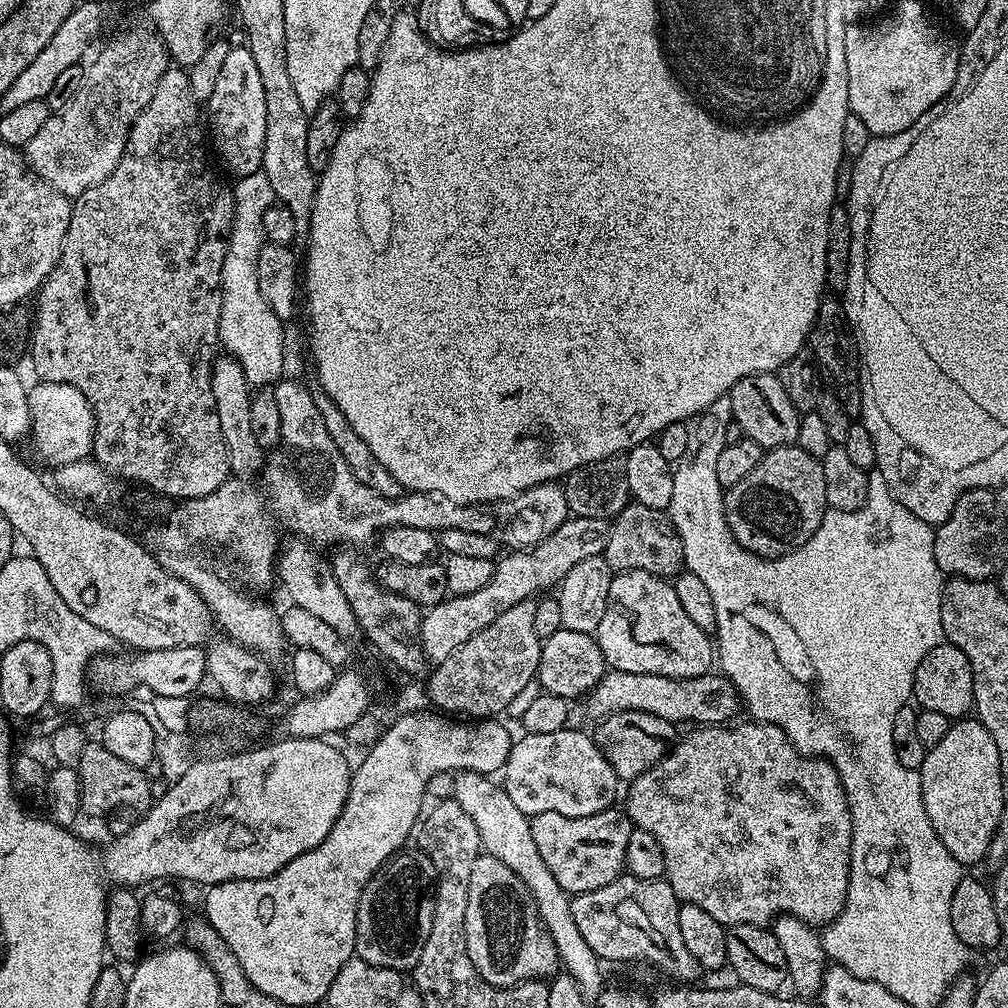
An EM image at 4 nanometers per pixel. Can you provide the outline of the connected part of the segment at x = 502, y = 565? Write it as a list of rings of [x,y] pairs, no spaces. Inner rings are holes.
[[[572,516],[554,530],[554,534],[546,537],[542,543],[531,550],[512,550],[501,555],[495,561],[490,582],[482,586],[482,590],[474,590],[474,594],[465,596],[449,595],[438,604],[433,604],[421,615],[418,629],[418,642],[425,657],[440,663],[456,648],[462,646],[474,634],[484,630],[490,622],[494,622],[516,603],[547,593],[555,589],[564,580],[570,570],[582,559],[599,556],[603,553],[608,541],[609,521],[598,518],[582,518]]]

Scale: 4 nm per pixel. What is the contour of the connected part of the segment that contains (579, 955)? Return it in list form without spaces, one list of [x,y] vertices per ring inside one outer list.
[[[461,772],[455,777],[454,799],[470,814],[470,819],[478,830],[481,849],[487,855],[498,858],[498,862],[510,866],[514,874],[528,888],[529,894],[534,898],[536,909],[540,915],[540,920],[544,923],[544,928],[550,934],[550,938],[556,947],[556,959],[559,967],[582,990],[582,994],[589,1002],[594,1002],[600,997],[600,991],[606,987],[604,972],[600,969],[600,960],[597,949],[582,938],[578,931],[578,926],[572,917],[572,901],[569,893],[558,886],[554,874],[546,870],[546,862],[542,862],[542,854],[538,854],[538,846],[534,846],[532,837],[532,821],[514,802],[510,799],[510,794],[495,779],[478,772]]]

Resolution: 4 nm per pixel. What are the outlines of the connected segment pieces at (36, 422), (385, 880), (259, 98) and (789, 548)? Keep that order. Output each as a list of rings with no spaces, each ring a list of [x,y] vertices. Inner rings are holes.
[[[40,380],[28,388],[28,406],[30,408],[30,441],[36,452],[51,466],[69,464],[78,460],[87,460],[92,456],[92,443],[96,429],[96,414],[92,403],[69,384],[59,384],[49,380]]]
[[[401,850],[392,857],[366,882],[360,895],[356,911],[356,950],[359,959],[374,966],[386,966],[397,970],[411,970],[416,967],[418,958],[430,938],[430,922],[438,903],[438,877],[434,862],[419,850]]]
[[[247,45],[229,49],[226,66],[218,76],[218,85],[214,86],[208,107],[210,136],[214,138],[216,152],[225,170],[237,179],[261,171],[266,138],[266,98],[258,66]]]
[[[795,444],[767,449],[763,458],[758,462],[758,466],[750,470],[750,474],[746,474],[742,482],[727,489],[724,494],[726,522],[738,546],[754,553],[755,556],[764,556],[768,560],[773,560],[775,556],[797,552],[802,545],[810,542],[818,526],[822,526],[822,518],[827,511],[829,507],[826,498],[826,477],[822,474],[820,460],[806,454],[806,450],[797,448]]]

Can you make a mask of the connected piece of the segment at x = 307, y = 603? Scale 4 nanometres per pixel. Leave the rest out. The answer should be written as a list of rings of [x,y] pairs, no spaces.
[[[307,539],[283,541],[278,552],[278,580],[284,583],[284,592],[291,603],[302,606],[309,614],[322,618],[322,622],[334,626],[338,634],[346,638],[351,637],[351,632],[357,631],[354,610],[350,610],[350,602],[346,602],[346,594],[342,594],[342,586],[338,586],[338,578],[334,578],[332,565],[327,559],[323,560],[317,549]]]

